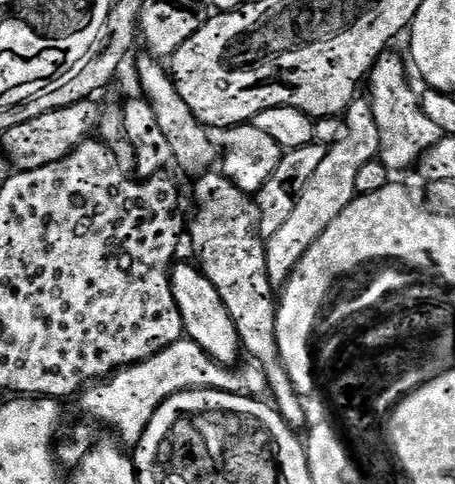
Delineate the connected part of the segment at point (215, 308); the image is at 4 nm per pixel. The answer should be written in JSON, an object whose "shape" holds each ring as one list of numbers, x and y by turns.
{"shape":[[181,262,172,265,171,287,181,312,184,335,200,346,213,361,228,368,234,367,241,355,241,343,233,324,233,316,229,316,229,308,225,308,221,296,217,296,217,288,209,284,198,265,191,263,190,266,187,262]]}

